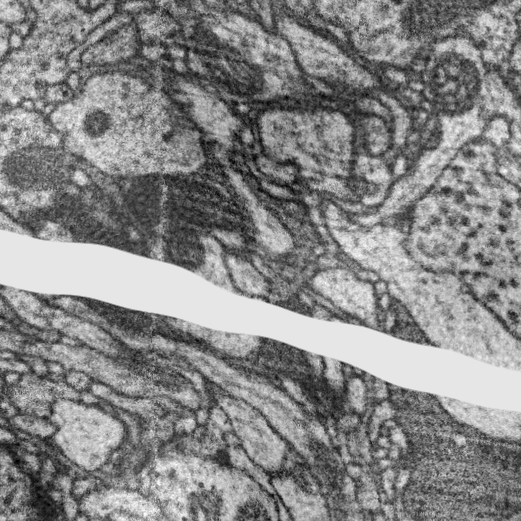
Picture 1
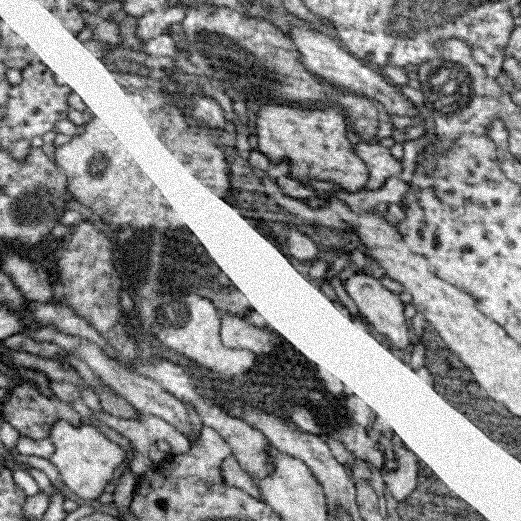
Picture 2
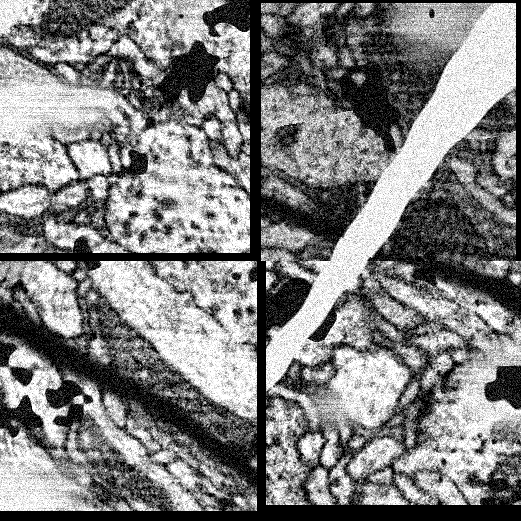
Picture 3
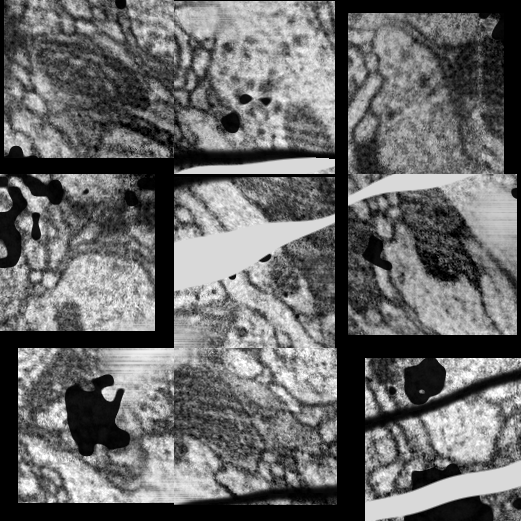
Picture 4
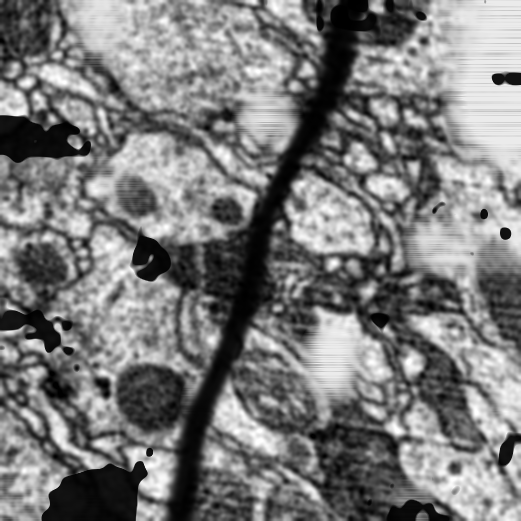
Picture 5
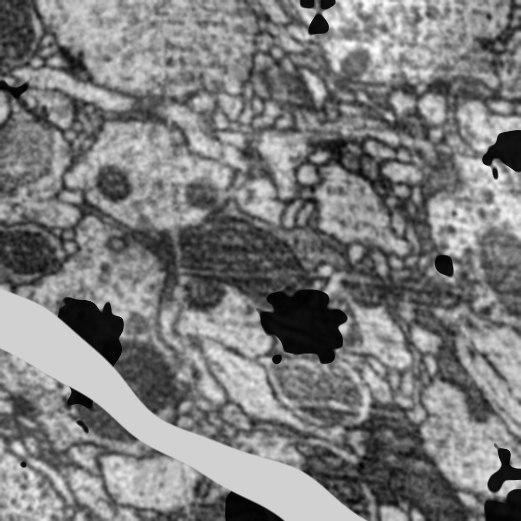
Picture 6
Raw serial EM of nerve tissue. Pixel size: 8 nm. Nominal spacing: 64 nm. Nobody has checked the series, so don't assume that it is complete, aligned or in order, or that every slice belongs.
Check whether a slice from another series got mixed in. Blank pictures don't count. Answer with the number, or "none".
none

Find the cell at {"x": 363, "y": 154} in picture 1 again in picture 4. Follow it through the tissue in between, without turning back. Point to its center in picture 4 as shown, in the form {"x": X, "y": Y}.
{"x": 202, "y": 23}

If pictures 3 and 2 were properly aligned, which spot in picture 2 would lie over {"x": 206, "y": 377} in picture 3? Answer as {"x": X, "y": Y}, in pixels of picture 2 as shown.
{"x": 519, "y": 402}

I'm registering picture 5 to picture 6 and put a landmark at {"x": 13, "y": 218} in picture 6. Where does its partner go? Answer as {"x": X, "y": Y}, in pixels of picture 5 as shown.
{"x": 27, "y": 228}

